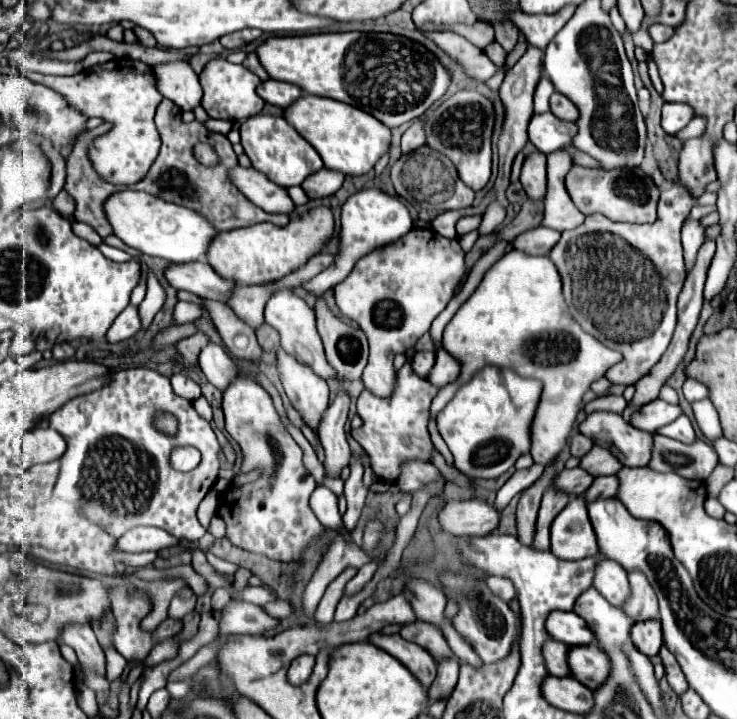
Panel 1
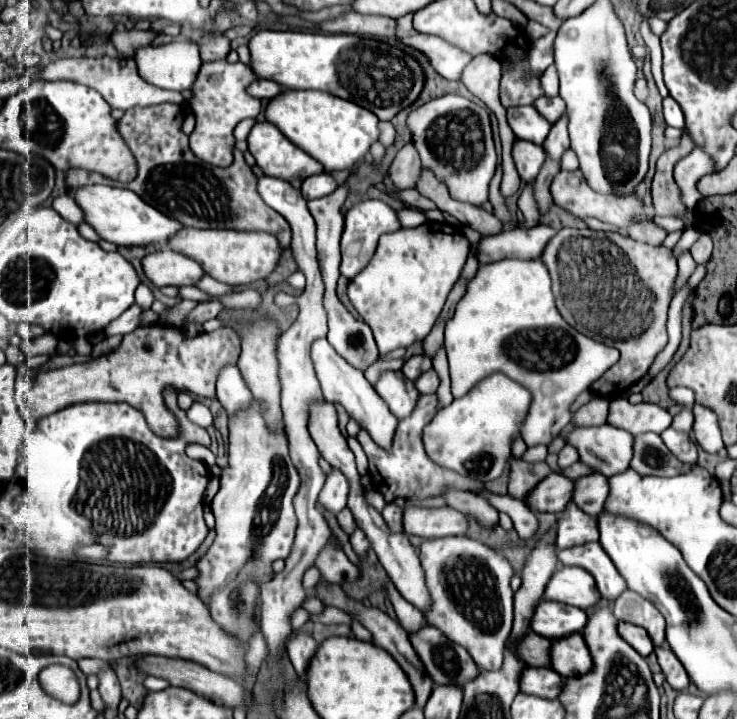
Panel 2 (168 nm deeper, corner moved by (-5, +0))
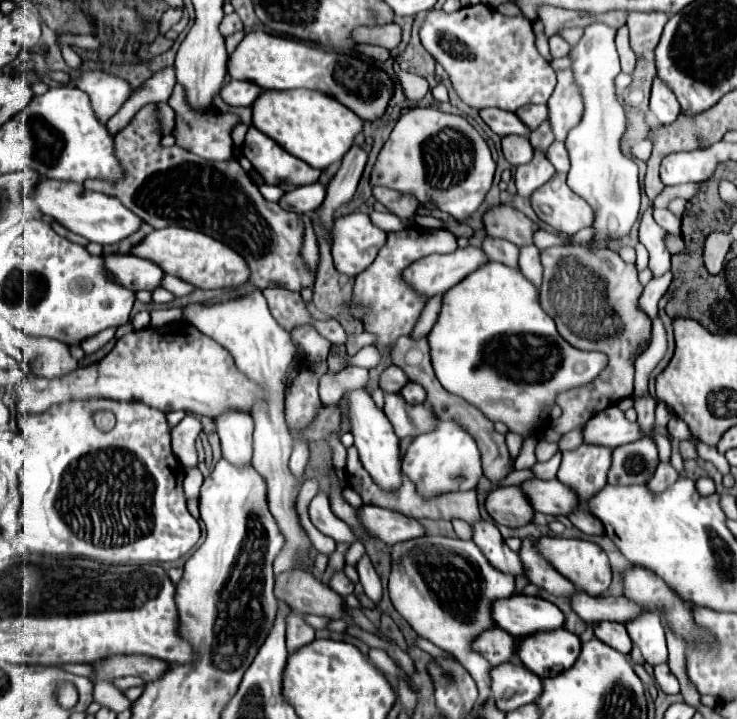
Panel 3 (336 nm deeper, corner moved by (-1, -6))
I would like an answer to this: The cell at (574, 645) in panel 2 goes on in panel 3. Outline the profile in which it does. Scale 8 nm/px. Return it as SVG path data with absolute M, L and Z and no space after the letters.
M559 629L557 633L537 633L537 637L523 637L521 653L517 655L525 667L545 679L573 667L579 653L579 637L567 629Z

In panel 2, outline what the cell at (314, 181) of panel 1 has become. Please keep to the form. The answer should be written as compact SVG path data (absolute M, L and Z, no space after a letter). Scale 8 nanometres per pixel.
M319 173L319 175L311 175L309 179L303 181L301 185L301 193L305 195L305 199L319 199L319 197L327 197L331 191L337 189L335 179L329 173Z

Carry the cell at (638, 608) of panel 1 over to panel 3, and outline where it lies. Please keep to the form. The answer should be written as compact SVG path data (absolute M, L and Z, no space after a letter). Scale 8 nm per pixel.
M643 613L643 615L627 621L625 627L627 627L629 637L641 649L641 653L649 665L655 667L661 661L667 661L665 629L663 629L659 617L653 617L653 613Z

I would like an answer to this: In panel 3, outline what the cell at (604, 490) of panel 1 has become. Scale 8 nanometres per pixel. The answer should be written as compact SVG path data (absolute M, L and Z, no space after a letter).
M531 479L521 485L525 493L533 495L533 509L549 515L571 515L579 507L579 495L565 483Z

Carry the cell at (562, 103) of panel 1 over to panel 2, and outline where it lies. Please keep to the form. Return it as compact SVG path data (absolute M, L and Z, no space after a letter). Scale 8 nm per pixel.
M539 97L533 107L537 107L537 111L549 119L549 123L555 123L565 113L565 103L561 97Z

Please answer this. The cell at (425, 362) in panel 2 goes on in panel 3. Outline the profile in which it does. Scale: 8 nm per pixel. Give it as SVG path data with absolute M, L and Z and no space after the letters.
M397 365L387 367L387 369L381 373L381 379L379 379L381 389L383 389L383 391L393 391L393 393L399 393L407 383L409 383L409 377L407 377L405 371L401 371Z

